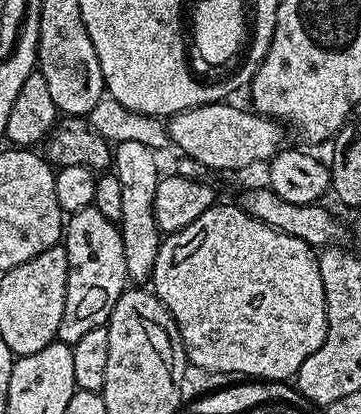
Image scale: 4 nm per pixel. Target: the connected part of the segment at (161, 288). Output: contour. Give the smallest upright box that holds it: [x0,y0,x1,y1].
[149,202,327,381]

